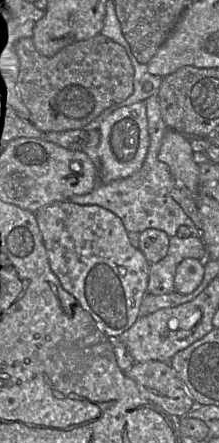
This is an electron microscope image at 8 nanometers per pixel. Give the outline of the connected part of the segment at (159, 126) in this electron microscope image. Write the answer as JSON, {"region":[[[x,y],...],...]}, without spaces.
{"region":[[[156,93],[145,101],[150,143],[140,170],[130,177],[108,184],[96,180],[96,186],[90,193],[74,195],[69,199],[69,202],[78,205],[97,205],[109,210],[121,219],[128,233],[136,232],[140,234],[146,229],[157,229],[164,231],[169,237],[172,237],[177,235],[178,228],[181,225],[185,225],[190,229],[191,235],[203,240],[202,229],[195,226],[194,222],[172,198],[170,192],[174,187],[175,179],[169,167],[157,157],[163,136],[168,129],[162,119],[157,96]]]}

